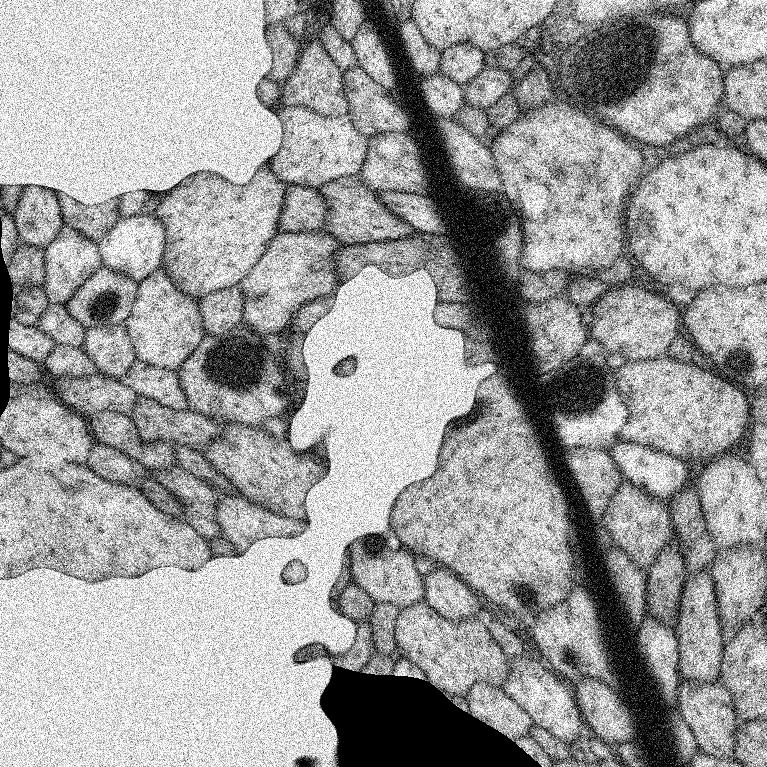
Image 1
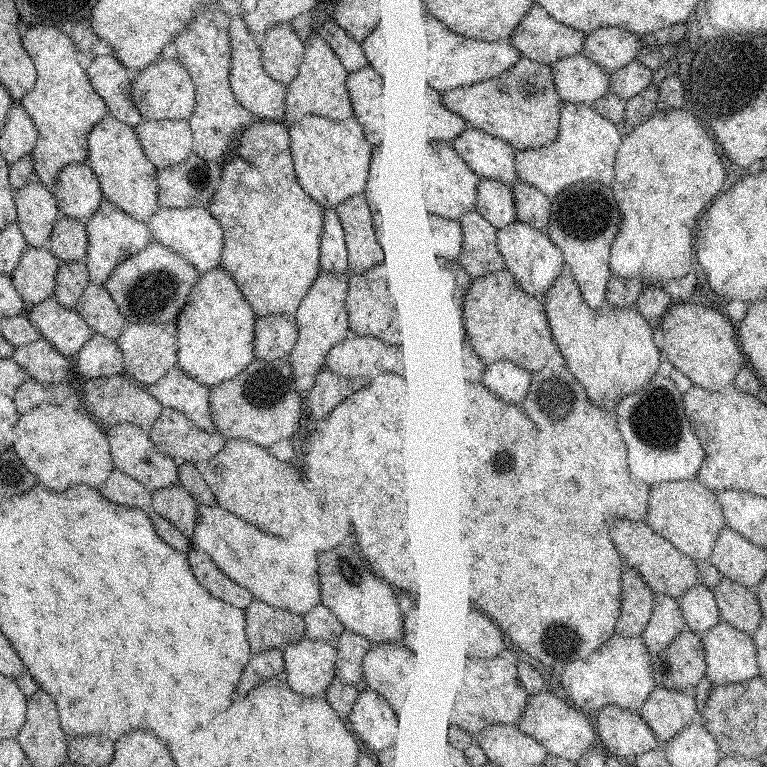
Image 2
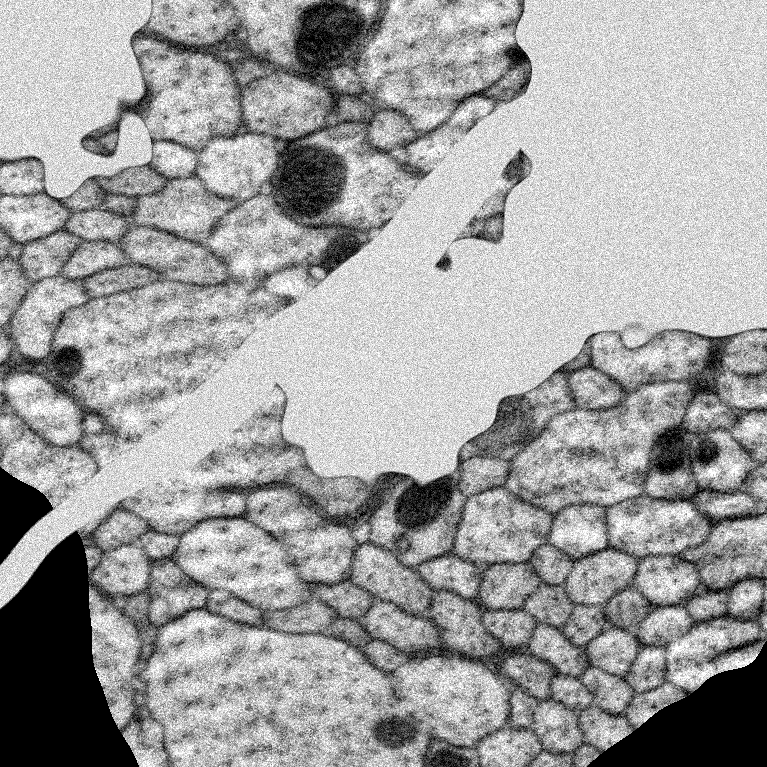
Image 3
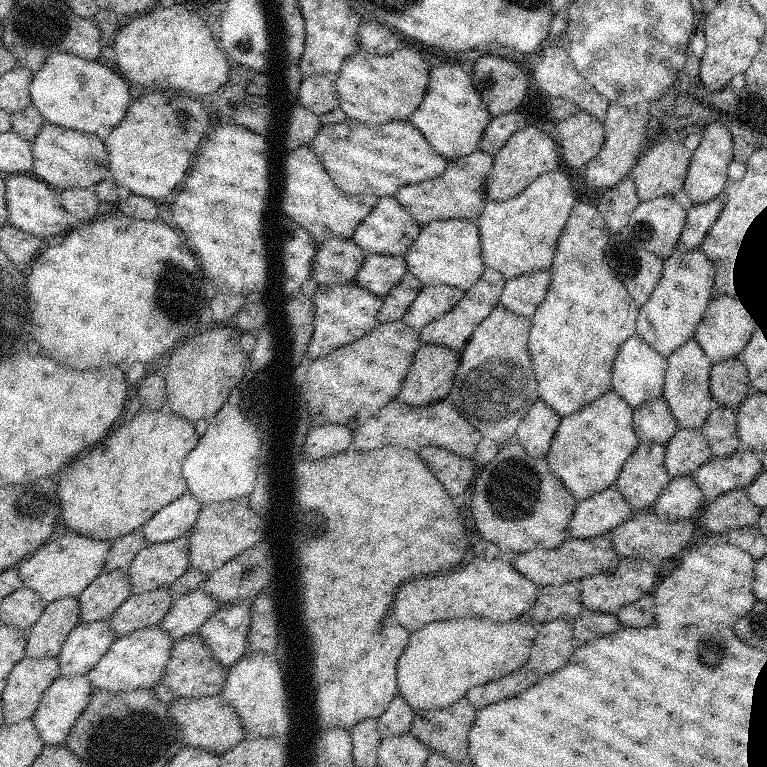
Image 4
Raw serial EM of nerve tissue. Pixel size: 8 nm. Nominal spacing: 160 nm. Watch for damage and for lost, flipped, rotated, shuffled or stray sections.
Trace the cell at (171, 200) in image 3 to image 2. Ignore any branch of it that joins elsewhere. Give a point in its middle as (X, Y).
(686, 514)

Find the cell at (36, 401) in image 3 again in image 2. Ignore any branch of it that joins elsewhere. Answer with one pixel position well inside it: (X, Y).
(470, 633)

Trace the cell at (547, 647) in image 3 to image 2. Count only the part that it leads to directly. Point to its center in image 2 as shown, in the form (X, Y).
(62, 328)

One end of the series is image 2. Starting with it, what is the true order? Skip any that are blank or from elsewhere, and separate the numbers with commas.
2, 1, 4, 3

